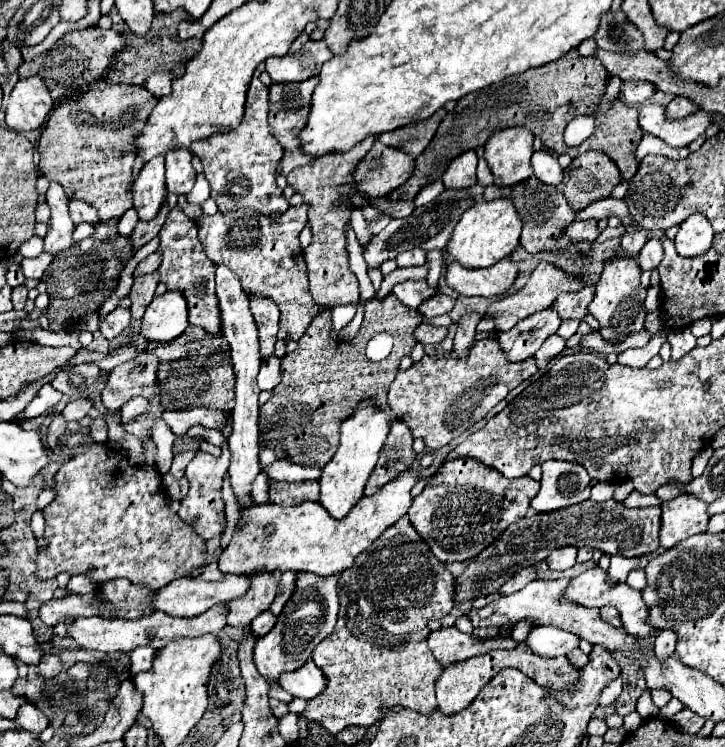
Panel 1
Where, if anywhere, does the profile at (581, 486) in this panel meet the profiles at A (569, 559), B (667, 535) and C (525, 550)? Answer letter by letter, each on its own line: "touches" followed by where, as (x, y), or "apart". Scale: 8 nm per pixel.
A: apart
B: apart
C: touches (563, 507)

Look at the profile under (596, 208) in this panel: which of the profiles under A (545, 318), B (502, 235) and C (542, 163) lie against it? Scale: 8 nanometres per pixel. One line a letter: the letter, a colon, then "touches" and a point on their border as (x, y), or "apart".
A: apart
B: apart
C: apart

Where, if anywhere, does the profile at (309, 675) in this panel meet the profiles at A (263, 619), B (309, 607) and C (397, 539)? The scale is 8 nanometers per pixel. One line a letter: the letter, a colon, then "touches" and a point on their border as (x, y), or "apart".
A: apart
B: touches (292, 670)
C: touches (323, 676)

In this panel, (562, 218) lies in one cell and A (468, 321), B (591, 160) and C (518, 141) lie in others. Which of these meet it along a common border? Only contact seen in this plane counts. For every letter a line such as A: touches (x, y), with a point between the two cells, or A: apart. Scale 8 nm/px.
A: apart
B: touches (565, 198)
C: touches (512, 184)

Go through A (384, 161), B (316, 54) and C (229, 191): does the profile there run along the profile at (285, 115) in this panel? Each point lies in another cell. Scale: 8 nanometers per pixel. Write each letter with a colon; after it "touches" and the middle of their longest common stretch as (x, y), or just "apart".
A: apart
B: touches (296, 81)
C: touches (269, 123)

